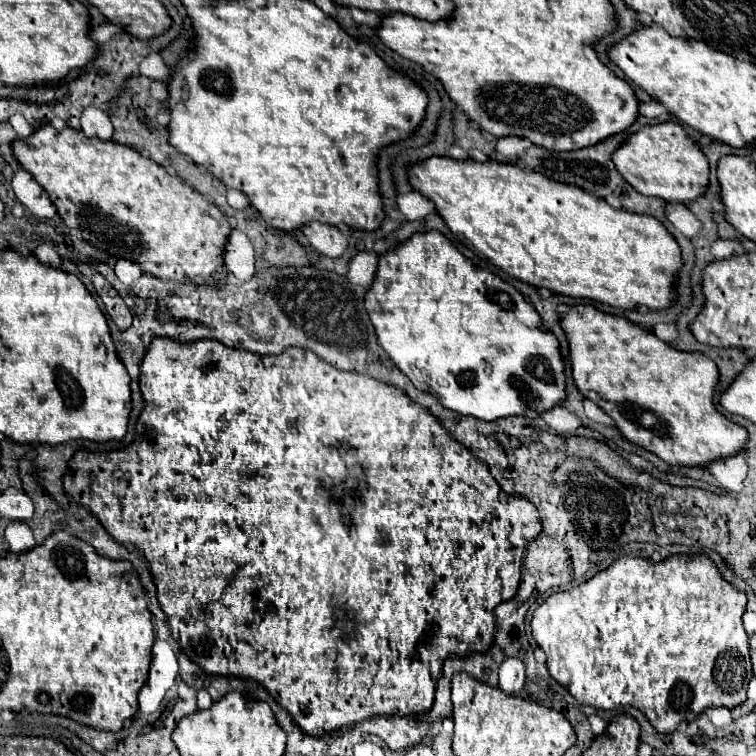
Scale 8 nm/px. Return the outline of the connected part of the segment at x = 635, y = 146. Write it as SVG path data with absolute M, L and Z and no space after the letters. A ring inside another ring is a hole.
M678 122L646 126L632 134L628 142L612 156L620 174L644 196L656 196L666 202L688 204L702 196L710 182L710 166L702 148L688 136Z

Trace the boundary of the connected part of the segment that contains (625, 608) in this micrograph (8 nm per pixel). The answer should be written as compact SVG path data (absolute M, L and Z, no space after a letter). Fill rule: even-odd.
M706 554L670 556L660 564L646 558L620 556L588 582L552 594L536 608L532 636L548 658L550 676L580 704L598 710L634 706L646 714L656 730L668 734L690 714L712 706L734 708L746 700L752 678L750 644L742 626L746 594L722 578Z

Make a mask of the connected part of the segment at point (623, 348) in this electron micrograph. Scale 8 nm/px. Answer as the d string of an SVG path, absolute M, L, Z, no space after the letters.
M578 304L566 316L562 316L562 328L570 340L572 374L578 390L584 394L584 398L590 398L610 418L614 418L626 440L646 448L666 464L690 468L704 468L714 460L730 458L744 450L748 442L746 428L728 420L714 402L714 390L720 380L720 372L708 356L700 352L676 350L630 320L604 314L590 304Z

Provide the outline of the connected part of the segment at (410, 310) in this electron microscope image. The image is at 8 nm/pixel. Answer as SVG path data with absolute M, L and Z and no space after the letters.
M430 230L424 234L414 234L410 240L398 244L396 248L388 250L386 254L380 256L378 272L376 272L372 288L366 292L364 304L366 304L372 324L376 328L378 342L388 352L392 362L412 380L412 384L418 390L428 392L434 398L438 398L438 402L444 408L450 408L450 410L456 410L460 414L474 416L480 420L496 420L496 418L508 418L508 416L524 416L530 410L536 414L544 414L544 412L552 410L554 406L558 406L566 398L566 372L564 372L564 360L560 356L560 342L550 330L544 328L542 318L536 312L536 308L514 286L504 282L500 276L496 276L490 270L478 268L444 234L440 234L436 230Z

